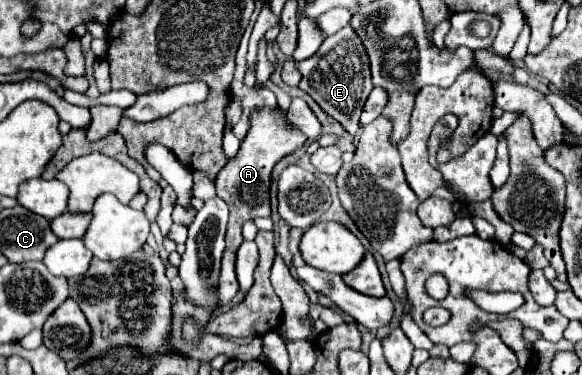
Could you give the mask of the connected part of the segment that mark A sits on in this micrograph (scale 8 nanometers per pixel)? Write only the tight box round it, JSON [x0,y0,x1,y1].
[215,107,307,307]

